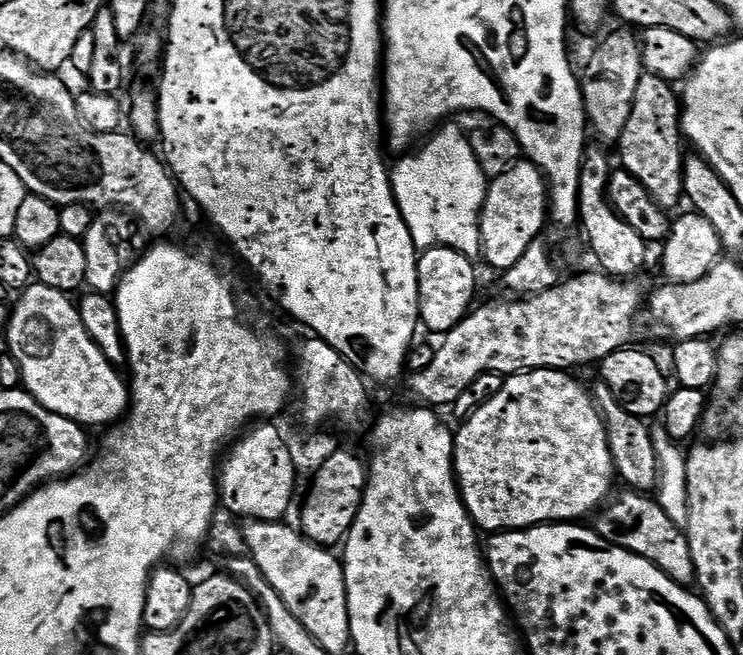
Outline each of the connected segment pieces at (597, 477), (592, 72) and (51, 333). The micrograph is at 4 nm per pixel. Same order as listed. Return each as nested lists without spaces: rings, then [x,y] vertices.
[[[535,368],[529,372],[518,372],[504,381],[502,390],[494,394],[477,408],[471,416],[463,421],[464,424],[454,432],[456,442],[456,482],[460,486],[460,497],[464,500],[466,510],[472,516],[477,529],[484,534],[495,534],[518,528],[534,528],[538,524],[554,524],[557,522],[580,522],[583,516],[591,517],[613,495],[612,480],[617,479],[616,464],[612,460],[612,451],[608,441],[608,431],[604,418],[591,391],[588,392],[576,380],[571,380],[567,371],[559,368]]]
[[[622,28],[608,35],[593,52],[581,77],[584,110],[591,129],[604,140],[617,143],[625,129],[633,108],[634,93],[644,75],[639,35],[630,28]]]
[[[33,282],[19,293],[20,301],[16,308],[11,309],[8,318],[7,351],[18,362],[24,379],[23,387],[36,399],[46,410],[54,414],[62,414],[62,418],[70,418],[82,426],[88,424],[108,424],[112,426],[127,413],[130,407],[130,388],[119,376],[117,365],[98,350],[94,338],[82,326],[79,307],[74,303],[73,297],[67,292]]]

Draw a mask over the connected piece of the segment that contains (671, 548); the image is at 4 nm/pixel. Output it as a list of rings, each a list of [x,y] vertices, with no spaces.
[[[624,490],[624,493],[618,496],[609,499],[595,513],[594,531],[609,544],[646,558],[651,564],[662,569],[667,576],[671,576],[676,583],[691,585],[696,578],[696,567],[690,554],[687,531],[674,523],[670,514],[666,514],[666,510],[662,510],[659,499],[631,490]]]

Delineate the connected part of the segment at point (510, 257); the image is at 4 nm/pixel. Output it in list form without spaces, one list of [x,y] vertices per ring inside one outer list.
[[[527,158],[516,161],[516,165],[506,170],[501,176],[495,177],[488,185],[488,193],[484,199],[484,208],[480,212],[480,246],[483,259],[488,259],[492,268],[506,270],[526,254],[530,242],[541,239],[540,231],[550,220],[550,185],[537,164]]]

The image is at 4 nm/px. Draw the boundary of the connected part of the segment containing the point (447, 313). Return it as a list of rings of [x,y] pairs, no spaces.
[[[426,248],[419,253],[418,294],[420,295],[420,323],[426,329],[447,334],[462,323],[473,307],[476,296],[476,268],[473,257],[453,248]]]

